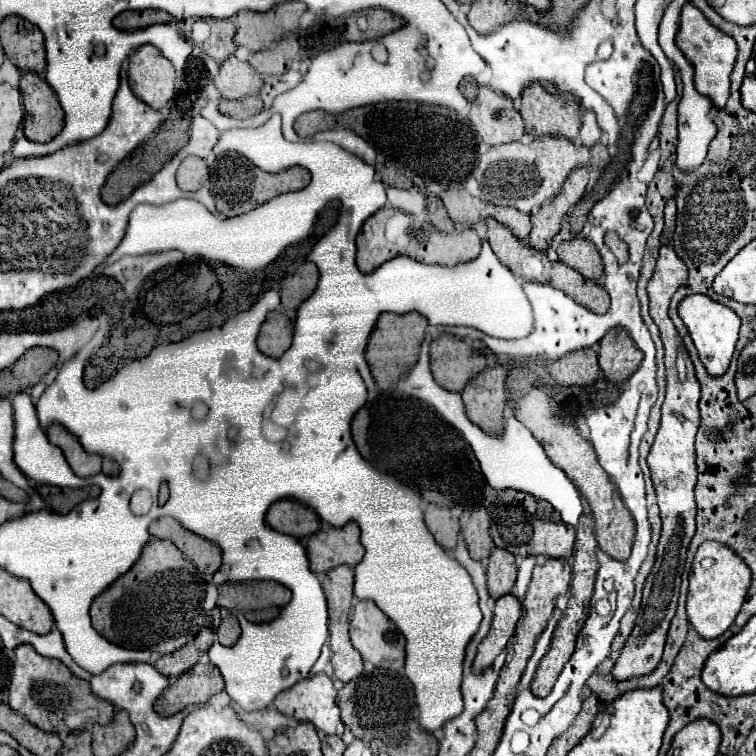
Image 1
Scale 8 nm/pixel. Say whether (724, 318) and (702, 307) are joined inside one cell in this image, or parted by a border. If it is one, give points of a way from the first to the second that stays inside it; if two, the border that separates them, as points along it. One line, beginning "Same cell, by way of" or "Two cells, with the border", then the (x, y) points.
Same cell, by way of (713, 312)

